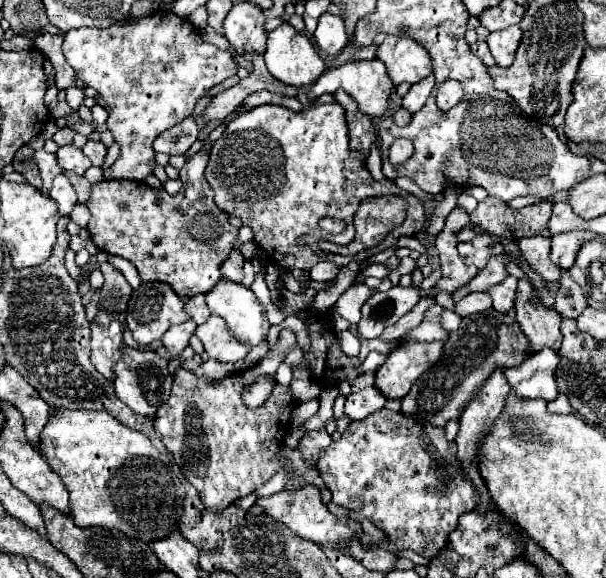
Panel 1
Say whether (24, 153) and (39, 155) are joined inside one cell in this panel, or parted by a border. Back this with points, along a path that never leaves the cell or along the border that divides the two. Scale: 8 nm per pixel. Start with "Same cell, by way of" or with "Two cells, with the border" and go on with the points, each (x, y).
Two cells, with the border (35, 151), (34, 160), (37, 162), (43, 180), (43, 186), (40, 190)

